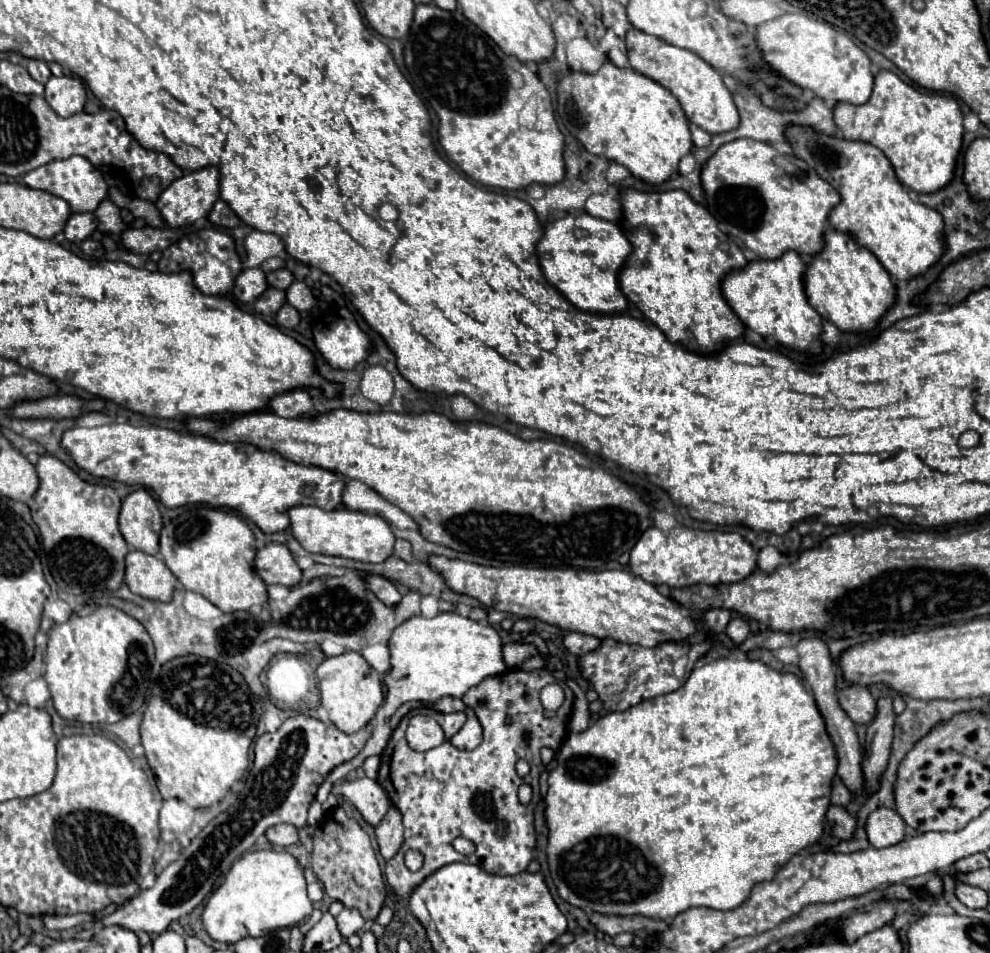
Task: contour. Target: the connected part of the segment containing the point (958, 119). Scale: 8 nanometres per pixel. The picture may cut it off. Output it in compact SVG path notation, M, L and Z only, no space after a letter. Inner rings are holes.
M881 70L875 76L875 86L873 86L873 94L871 98L861 104L861 106L853 106L849 102L839 102L835 104L833 110L833 120L839 126L841 134L847 140L859 140L859 142L869 142L873 146L877 146L893 164L897 180L919 192L919 194L929 194L933 190L941 190L941 186L947 186L953 178L953 170L955 170L955 160L957 154L961 150L961 140L963 140L964 116L957 99L951 94L938 94L921 92L917 87L903 82L897 74L889 72L889 70Z

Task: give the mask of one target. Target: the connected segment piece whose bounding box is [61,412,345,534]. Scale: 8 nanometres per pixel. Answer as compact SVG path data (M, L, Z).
M90 412L81 416L73 428L65 430L61 444L65 450L69 450L73 462L81 470L97 478L109 478L129 486L151 488L159 496L159 502L167 508L179 508L185 504L209 504L215 508L231 508L243 518L255 522L265 534L283 532L289 528L287 508L291 506L313 504L323 510L335 510L341 506L341 492L345 486L345 478L335 472L329 472L319 466L303 466L295 462L291 462L291 468L285 468L287 462L277 452L263 452L253 444L239 444L239 442L221 444L205 436L191 436L157 425L136 426L135 423L133 417L131 419L116 417L113 420L110 418L109 422L106 413Z

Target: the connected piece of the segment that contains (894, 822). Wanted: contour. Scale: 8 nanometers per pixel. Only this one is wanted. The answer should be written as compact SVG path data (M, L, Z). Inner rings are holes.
M877 808L871 812L865 830L873 848L893 846L905 838L905 822L891 808Z

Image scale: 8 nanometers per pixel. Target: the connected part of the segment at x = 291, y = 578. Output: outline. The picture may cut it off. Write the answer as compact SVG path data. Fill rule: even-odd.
M269 542L265 548L257 550L255 568L265 584L283 584L291 588L301 580L301 568L285 544Z

